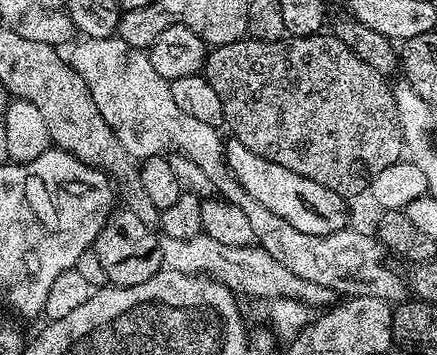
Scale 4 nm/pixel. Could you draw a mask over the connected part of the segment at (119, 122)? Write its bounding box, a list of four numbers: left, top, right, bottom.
[67,36,410,304]

